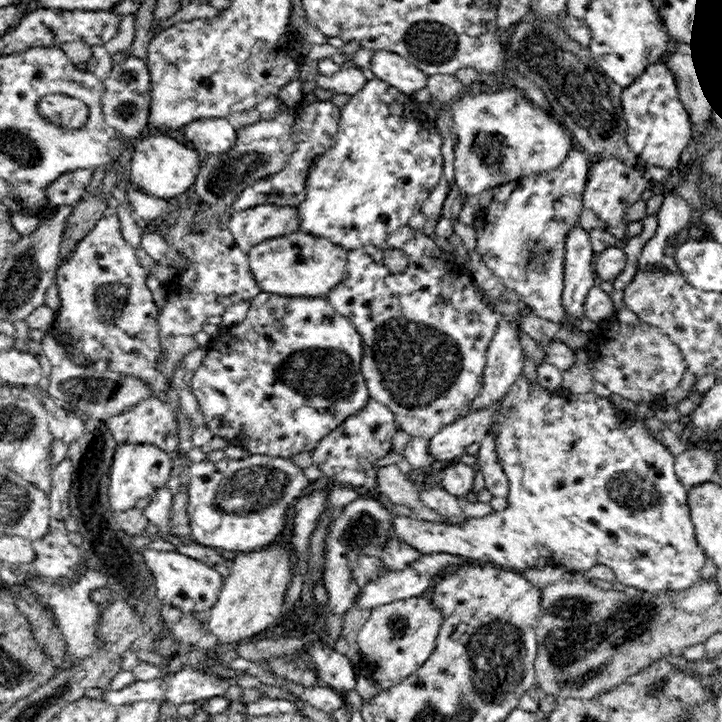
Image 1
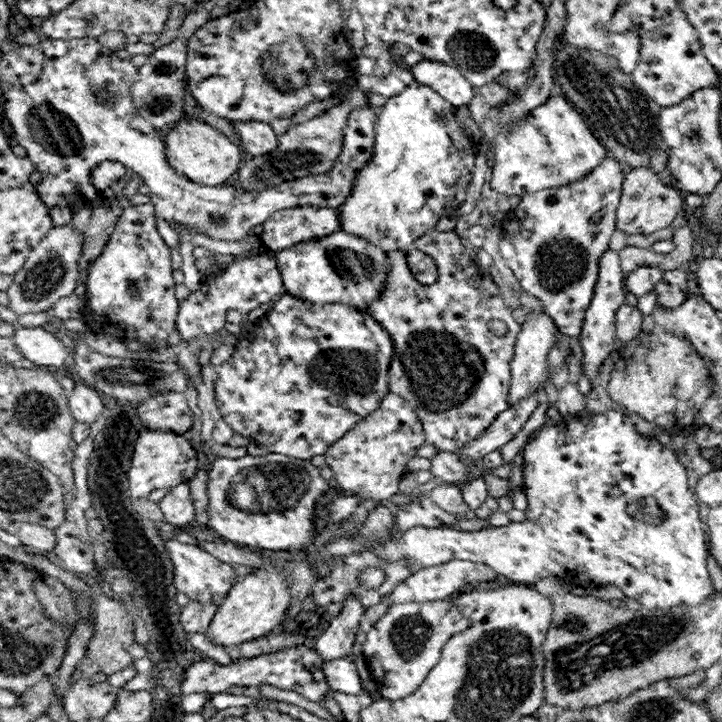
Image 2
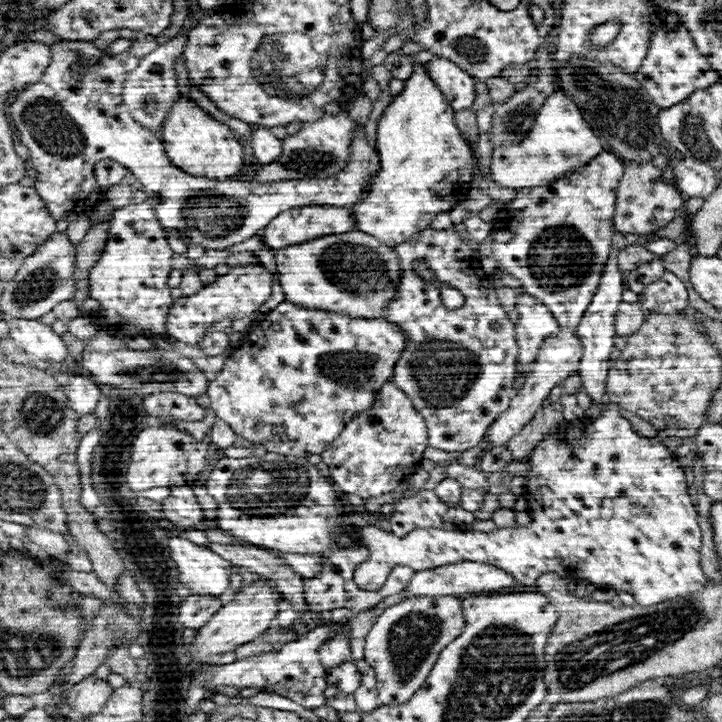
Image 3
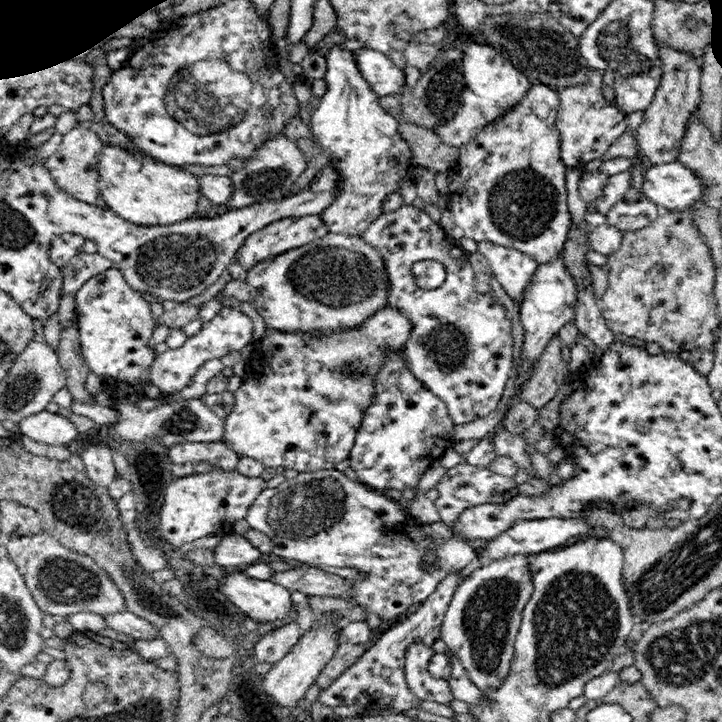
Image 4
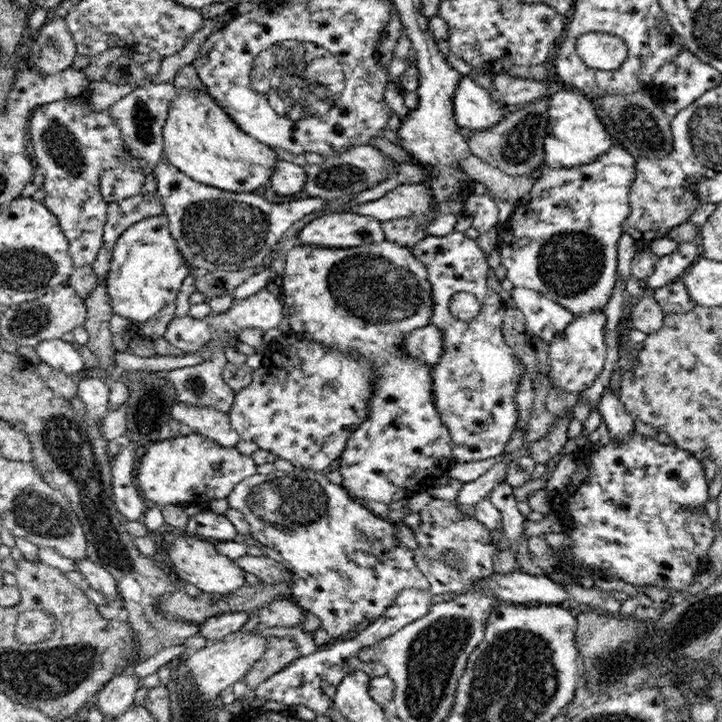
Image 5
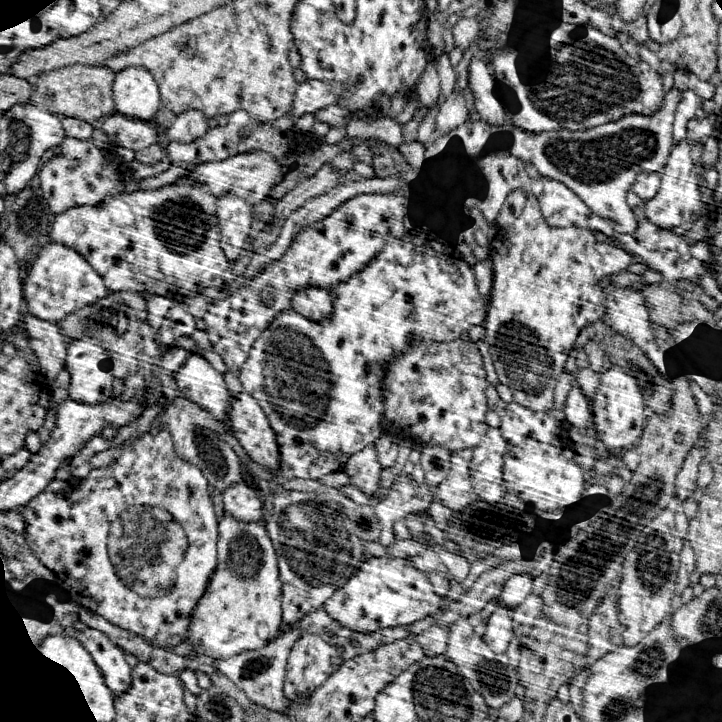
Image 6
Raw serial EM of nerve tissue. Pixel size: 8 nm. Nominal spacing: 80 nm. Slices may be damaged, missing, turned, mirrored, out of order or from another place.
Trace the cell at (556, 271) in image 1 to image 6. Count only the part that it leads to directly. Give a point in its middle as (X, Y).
(164, 241)

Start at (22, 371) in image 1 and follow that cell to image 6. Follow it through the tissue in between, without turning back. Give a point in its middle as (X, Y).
(499, 628)

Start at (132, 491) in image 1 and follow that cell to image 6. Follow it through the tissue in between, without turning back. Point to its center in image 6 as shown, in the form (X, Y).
(539, 463)

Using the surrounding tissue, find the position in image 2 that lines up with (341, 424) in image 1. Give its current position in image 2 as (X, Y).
(361, 428)

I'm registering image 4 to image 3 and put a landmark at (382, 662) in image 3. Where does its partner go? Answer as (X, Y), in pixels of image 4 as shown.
(466, 644)

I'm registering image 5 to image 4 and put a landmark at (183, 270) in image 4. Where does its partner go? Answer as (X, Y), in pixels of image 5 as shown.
(229, 241)

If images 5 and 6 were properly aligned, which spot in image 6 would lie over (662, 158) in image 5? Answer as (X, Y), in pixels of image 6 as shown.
(46, 190)

